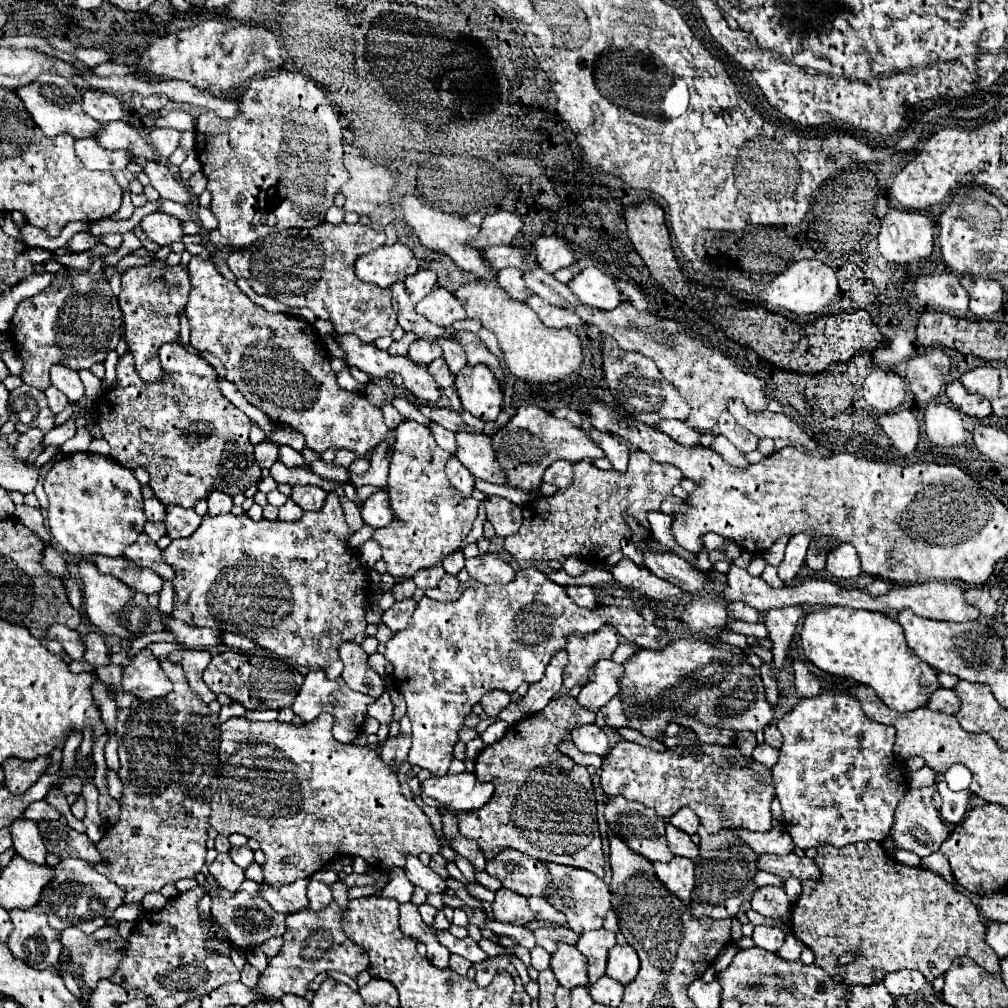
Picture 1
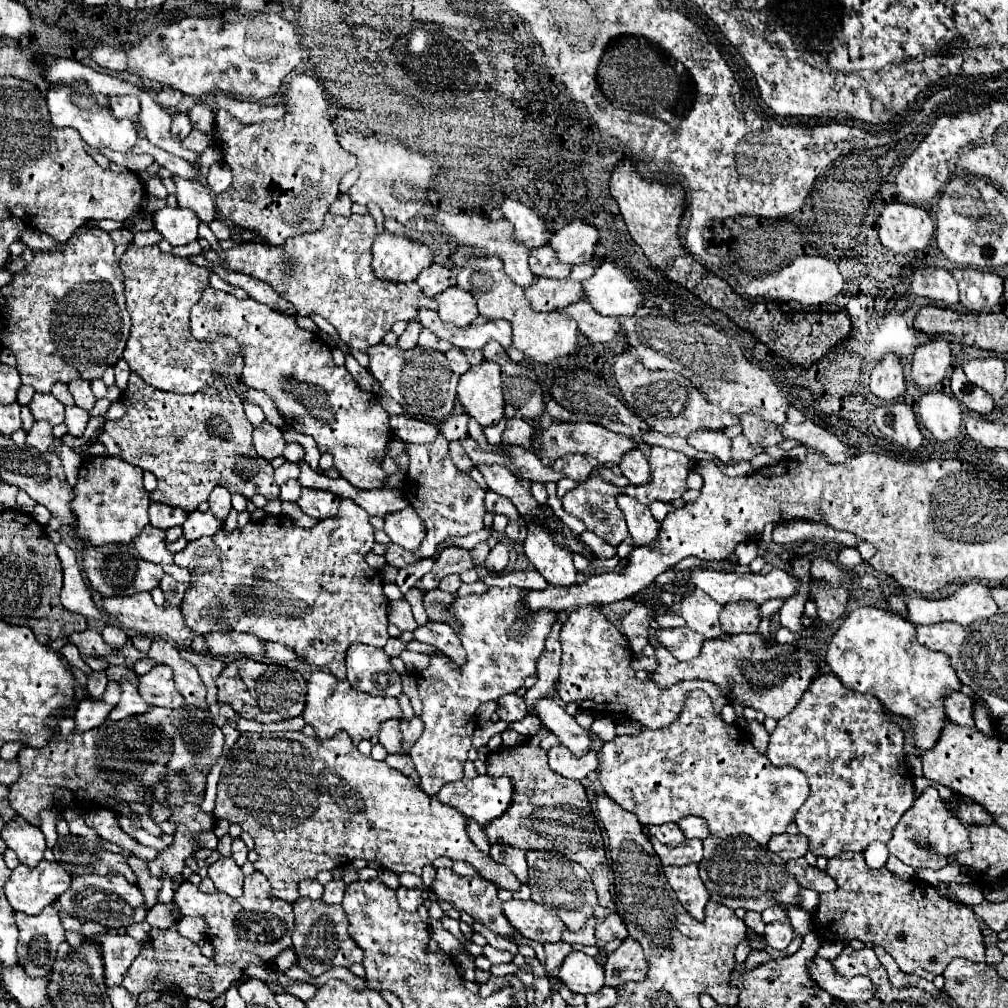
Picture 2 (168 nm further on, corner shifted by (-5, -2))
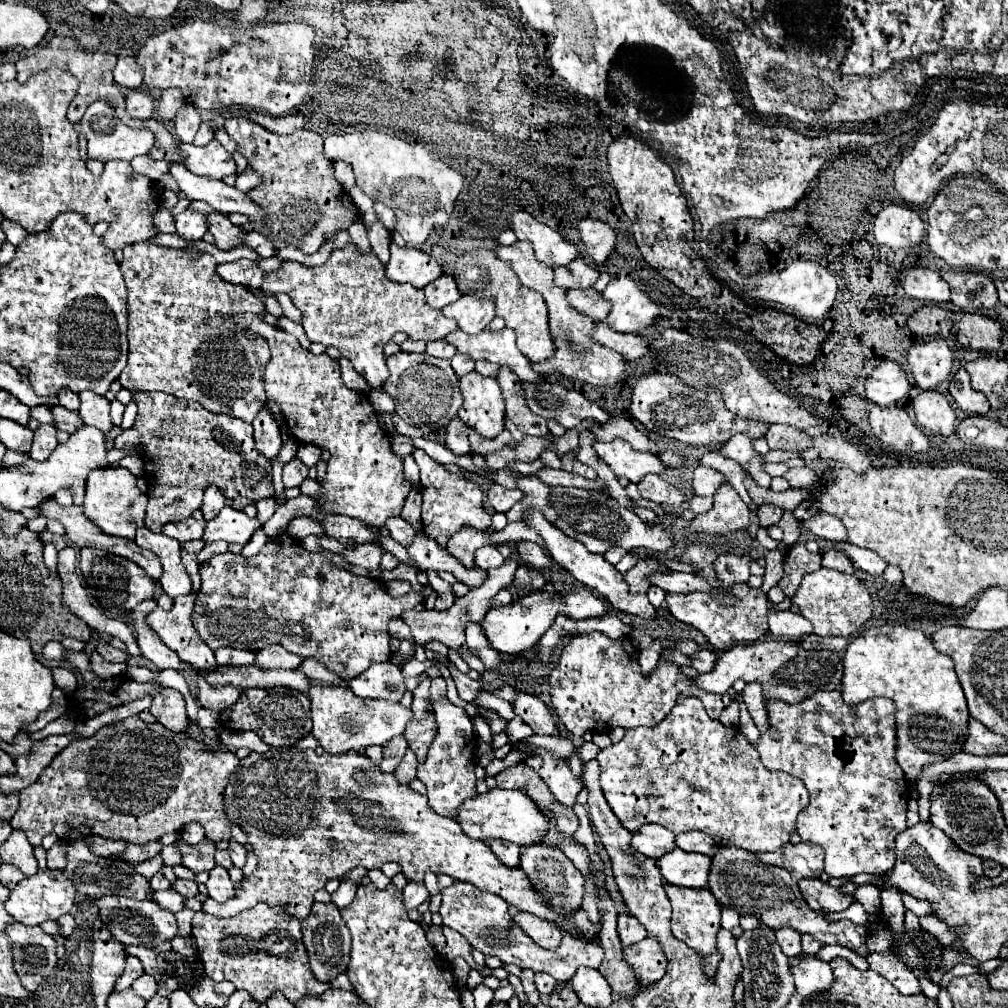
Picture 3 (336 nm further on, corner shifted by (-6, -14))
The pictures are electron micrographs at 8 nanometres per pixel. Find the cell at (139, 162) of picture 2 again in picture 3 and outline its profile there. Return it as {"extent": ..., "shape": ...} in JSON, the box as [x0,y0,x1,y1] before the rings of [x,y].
{"extent":[131,155,171,181],"shape":[[[139,155],[139,157],[135,157],[135,159],[131,161],[131,167],[133,167],[137,173],[143,173],[143,175],[147,175],[149,179],[157,181],[163,173],[169,171],[171,163],[169,163],[169,161],[155,161],[155,159],[151,159],[149,155]]]}

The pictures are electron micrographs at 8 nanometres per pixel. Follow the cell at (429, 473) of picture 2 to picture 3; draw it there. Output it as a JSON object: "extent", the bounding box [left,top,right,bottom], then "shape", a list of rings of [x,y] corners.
{"extent":[413,449,491,547],"shape":[[[415,449],[413,457],[421,467],[421,485],[423,485],[423,533],[431,535],[441,547],[447,545],[447,539],[457,533],[461,527],[475,527],[475,529],[489,529],[491,515],[483,509],[483,491],[471,479],[459,477],[443,469],[437,461],[433,461],[425,451]]]}

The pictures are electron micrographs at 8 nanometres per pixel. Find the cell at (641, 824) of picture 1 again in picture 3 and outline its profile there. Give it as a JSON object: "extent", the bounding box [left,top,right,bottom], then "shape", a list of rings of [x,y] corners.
{"extent":[657,849,711,889],"shape":[[[683,849],[669,851],[657,861],[661,875],[667,883],[691,889],[703,889],[709,881],[711,857],[699,853],[687,853]]]}

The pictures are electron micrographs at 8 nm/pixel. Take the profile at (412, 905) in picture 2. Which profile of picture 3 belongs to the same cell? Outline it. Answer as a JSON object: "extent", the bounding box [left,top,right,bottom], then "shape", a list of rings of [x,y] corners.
{"extent":[403,881,429,909],"shape":[[[409,881],[407,887],[403,889],[403,893],[405,893],[403,903],[405,903],[407,909],[417,909],[421,903],[425,903],[425,901],[429,899],[429,891],[427,891],[427,887],[421,885],[421,883],[411,883],[411,881]]]}

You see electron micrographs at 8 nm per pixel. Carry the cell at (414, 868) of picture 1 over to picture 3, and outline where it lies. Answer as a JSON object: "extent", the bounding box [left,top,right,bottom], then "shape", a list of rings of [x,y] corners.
{"extent":[439,881,603,983],"shape":[[[455,881],[451,887],[445,887],[441,891],[441,895],[443,895],[443,903],[441,903],[439,913],[443,917],[443,925],[459,931],[469,941],[469,945],[475,947],[477,951],[481,951],[485,957],[493,955],[493,957],[499,957],[503,963],[513,963],[521,969],[527,967],[533,971],[549,973],[559,983],[571,981],[571,977],[575,975],[575,971],[579,967],[599,969],[599,963],[603,961],[603,949],[597,939],[587,941],[587,939],[565,933],[561,939],[561,945],[557,949],[539,947],[513,921],[513,917],[509,915],[509,905],[499,895],[485,893],[471,883]]]}

